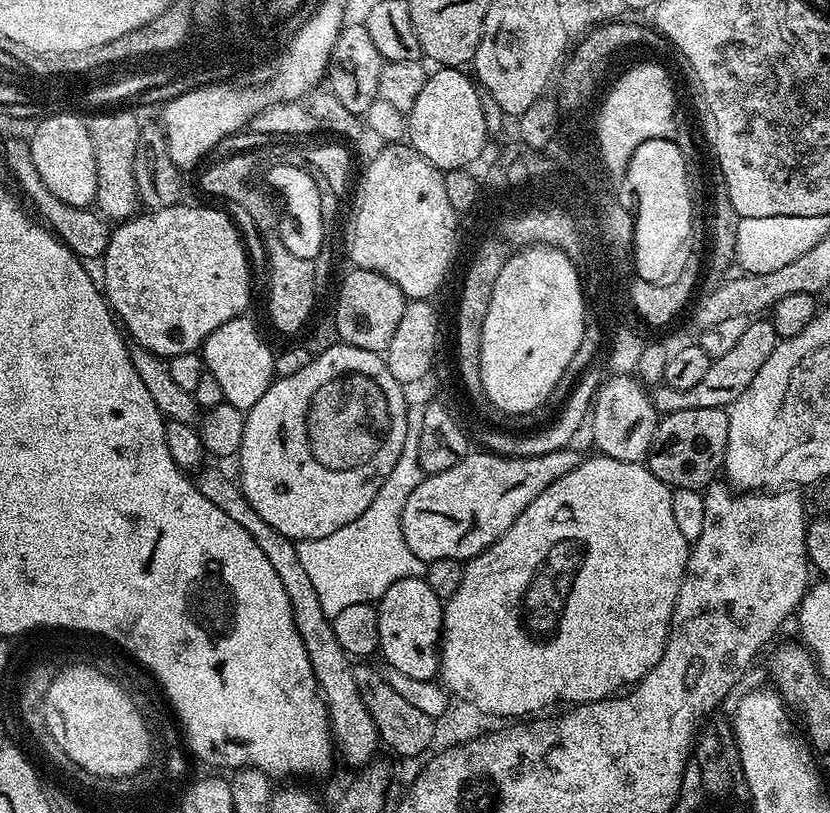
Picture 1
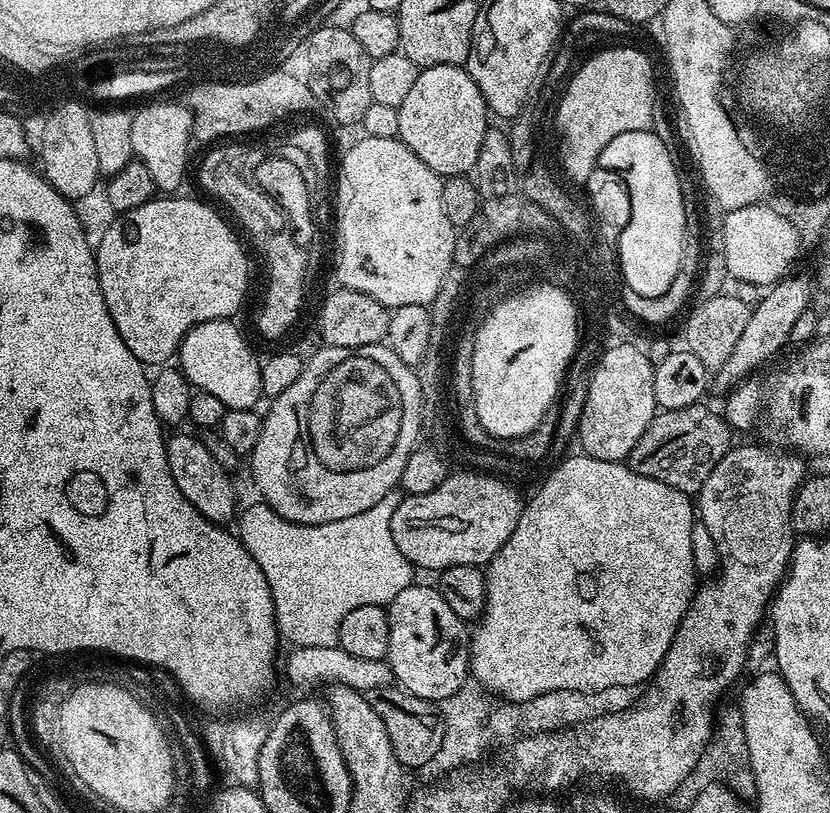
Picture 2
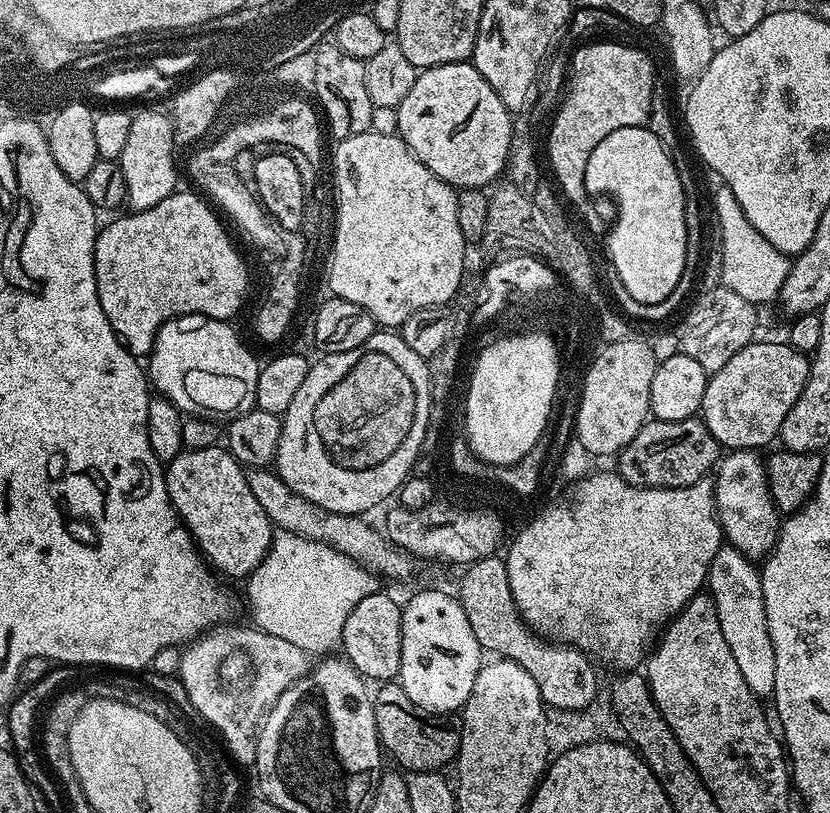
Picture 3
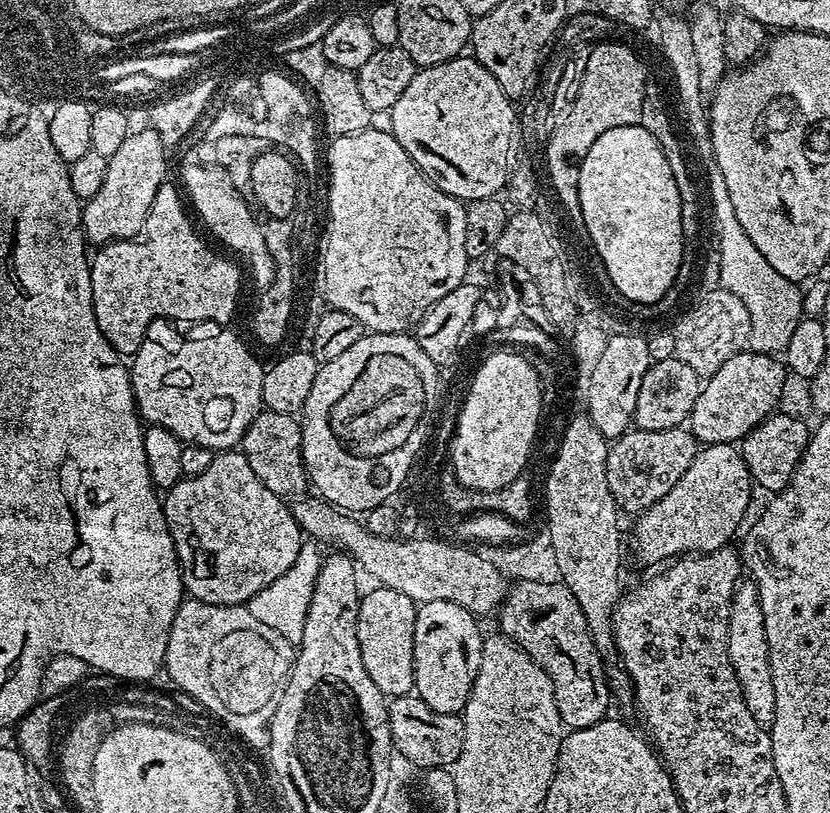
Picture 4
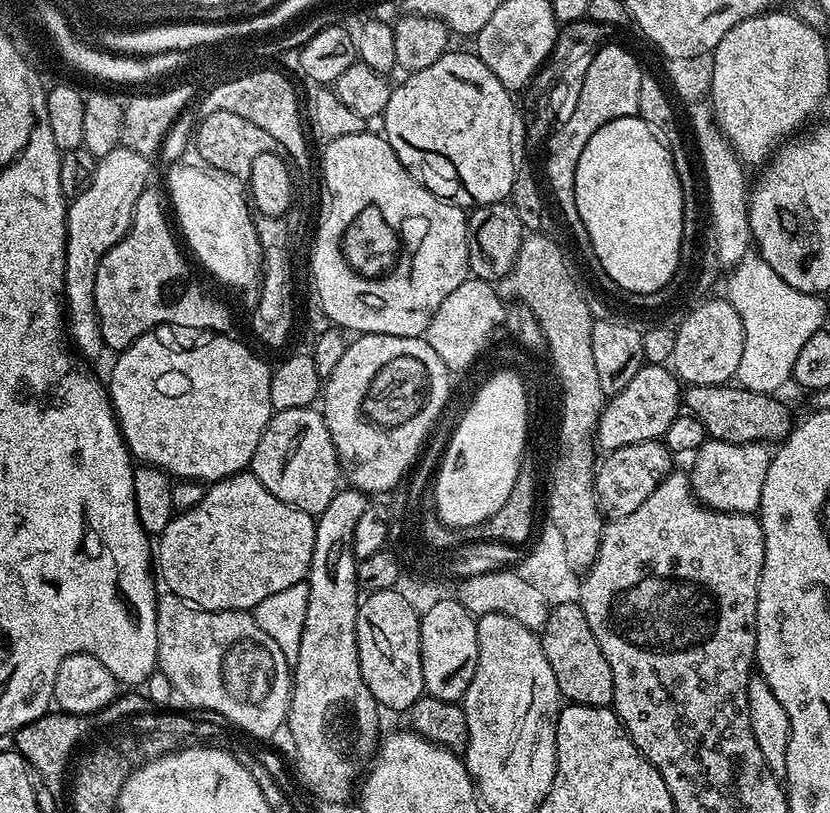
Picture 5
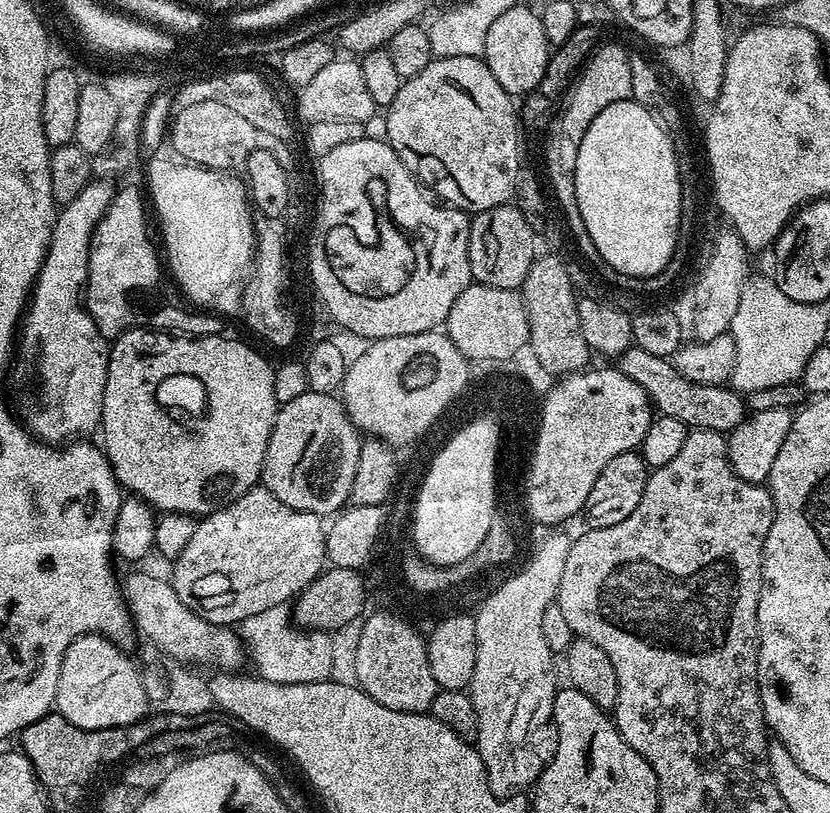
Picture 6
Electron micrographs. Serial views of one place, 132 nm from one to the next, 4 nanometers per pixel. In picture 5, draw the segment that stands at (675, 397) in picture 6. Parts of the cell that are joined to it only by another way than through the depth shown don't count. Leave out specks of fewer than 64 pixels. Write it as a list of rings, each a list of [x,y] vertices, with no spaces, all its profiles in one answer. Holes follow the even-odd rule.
[[[731,383],[714,386],[693,384],[685,387],[682,392],[682,404],[698,422],[702,422],[705,433],[711,439],[731,444],[773,442],[772,440],[780,442],[794,427],[792,412],[783,399],[766,392],[733,386]]]

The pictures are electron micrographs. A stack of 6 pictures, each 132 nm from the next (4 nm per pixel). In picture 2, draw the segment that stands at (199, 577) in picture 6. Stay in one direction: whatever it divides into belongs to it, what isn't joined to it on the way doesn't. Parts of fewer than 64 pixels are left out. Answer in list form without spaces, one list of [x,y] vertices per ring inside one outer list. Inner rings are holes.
[[[184,432],[178,433],[177,436],[169,435],[166,443],[170,474],[186,502],[190,502],[190,506],[194,506],[194,510],[198,510],[198,514],[202,514],[207,520],[213,520],[221,526],[227,525],[227,520],[232,515],[233,519],[238,512],[236,488],[228,477],[231,476],[229,469],[223,468],[195,435],[187,436]]]

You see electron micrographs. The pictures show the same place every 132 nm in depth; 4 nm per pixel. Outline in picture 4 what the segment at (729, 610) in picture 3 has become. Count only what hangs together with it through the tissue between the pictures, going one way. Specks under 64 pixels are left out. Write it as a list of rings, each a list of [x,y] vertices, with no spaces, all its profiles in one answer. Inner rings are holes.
[[[744,580],[737,585],[732,599],[727,626],[727,650],[735,677],[742,687],[743,701],[756,721],[765,726],[774,722],[774,674],[770,670],[770,646],[766,642],[766,622],[755,581]]]

